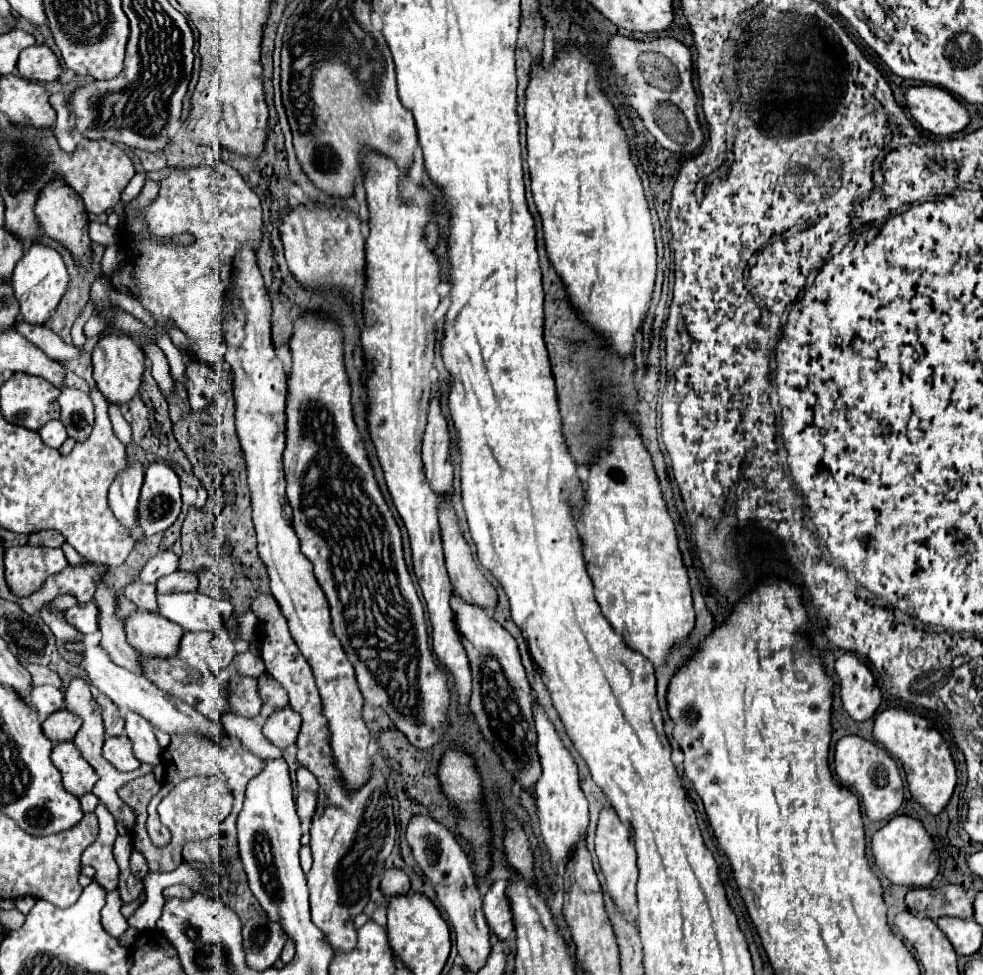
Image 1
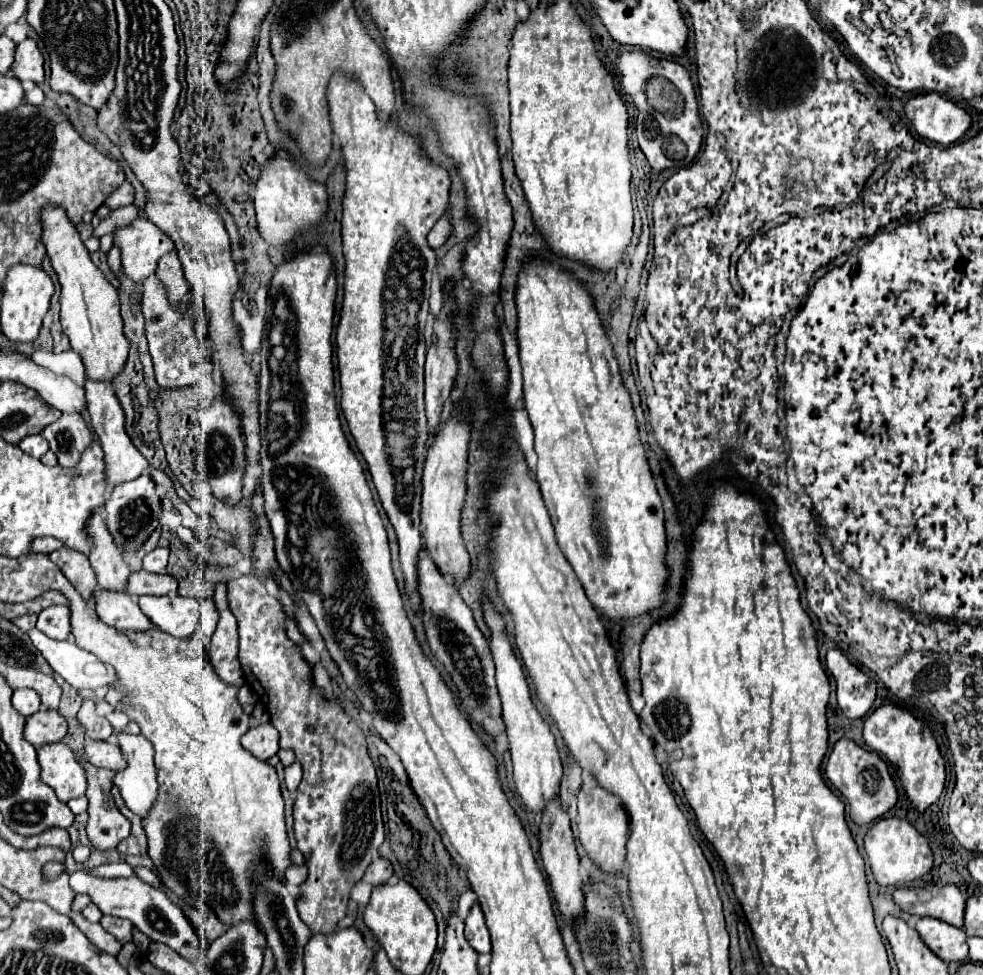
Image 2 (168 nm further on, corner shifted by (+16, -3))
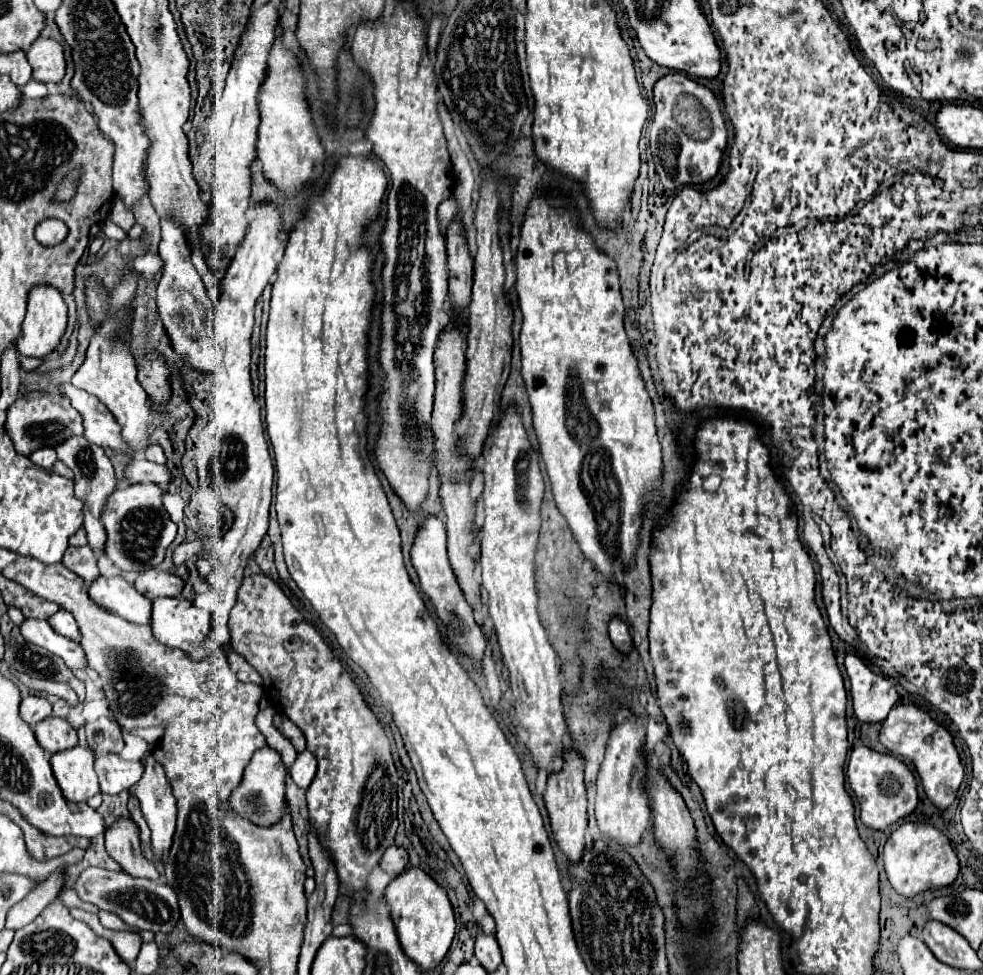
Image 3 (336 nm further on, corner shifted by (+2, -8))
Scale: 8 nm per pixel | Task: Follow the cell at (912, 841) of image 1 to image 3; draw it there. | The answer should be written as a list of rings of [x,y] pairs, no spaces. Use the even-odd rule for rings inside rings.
[[[902,823],[884,845],[884,869],[892,887],[904,895],[914,897],[928,889],[940,889],[954,883],[960,871],[960,861],[948,837],[930,823]]]

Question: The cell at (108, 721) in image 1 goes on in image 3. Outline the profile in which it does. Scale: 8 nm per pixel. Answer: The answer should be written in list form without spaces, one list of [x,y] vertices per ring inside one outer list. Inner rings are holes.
[[[100,717],[92,723],[84,725],[88,747],[100,755],[100,753],[120,753],[124,747],[124,739],[120,733],[120,725],[114,719]]]

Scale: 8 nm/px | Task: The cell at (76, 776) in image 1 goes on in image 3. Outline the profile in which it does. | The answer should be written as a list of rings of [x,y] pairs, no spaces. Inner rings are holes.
[[[76,745],[72,749],[54,753],[50,765],[66,799],[80,803],[88,801],[100,791],[98,775],[94,771],[94,753],[88,747]]]

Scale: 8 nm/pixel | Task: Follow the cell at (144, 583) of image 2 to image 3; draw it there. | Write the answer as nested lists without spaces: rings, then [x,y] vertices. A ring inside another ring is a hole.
[[[150,569],[150,571],[140,573],[134,585],[148,599],[156,599],[156,597],[178,597],[184,587],[184,581],[172,573],[166,573],[166,571],[158,573]]]

